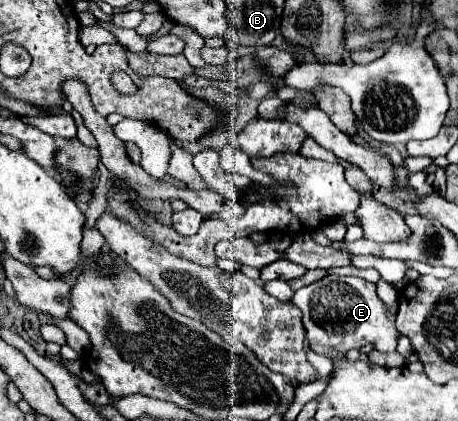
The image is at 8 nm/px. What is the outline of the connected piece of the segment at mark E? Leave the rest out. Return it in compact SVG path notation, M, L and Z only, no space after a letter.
M324 276L300 290L296 290L292 302L304 312L304 328L308 346L328 356L328 350L342 356L352 348L372 344L380 352L394 352L398 338L402 336L394 326L394 316L376 294L376 284L352 276Z

